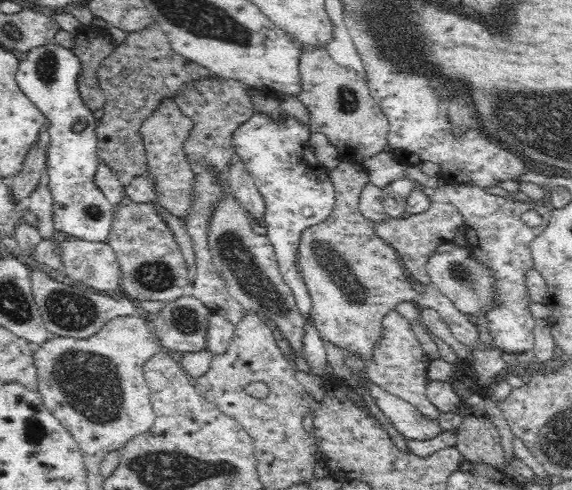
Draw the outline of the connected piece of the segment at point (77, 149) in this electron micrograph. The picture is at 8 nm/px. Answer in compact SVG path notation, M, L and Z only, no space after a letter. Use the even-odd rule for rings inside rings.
M54 41L51 46L37 47L29 53L28 58L19 65L16 80L34 107L50 120L52 142L50 142L50 158L47 158L47 152L45 152L45 166L50 166L50 190L52 190L52 196L56 200L56 204L54 204L56 230L85 241L108 243L114 205L109 203L106 195L96 187L94 181L99 165L97 158L98 137L95 131L97 119L94 116L94 111L85 105L82 95L77 90L78 74L81 70L82 65L80 60L73 55L73 50L63 48ZM79 118L84 118L88 122L88 127L83 133L74 133L72 132L72 125Z

